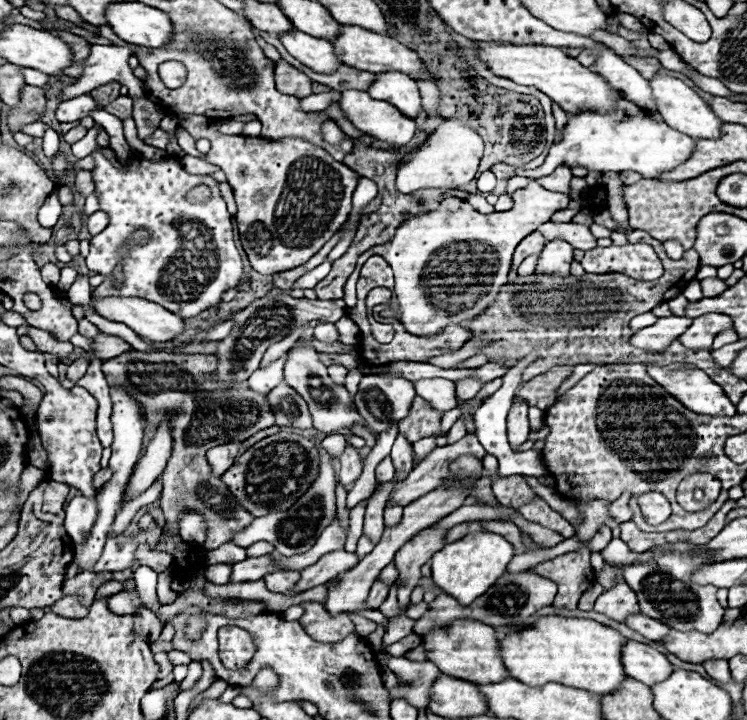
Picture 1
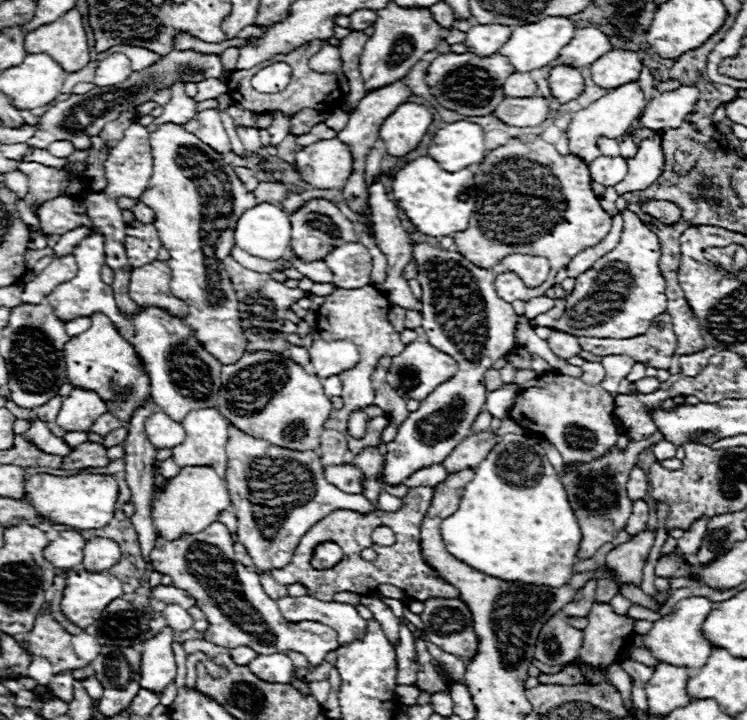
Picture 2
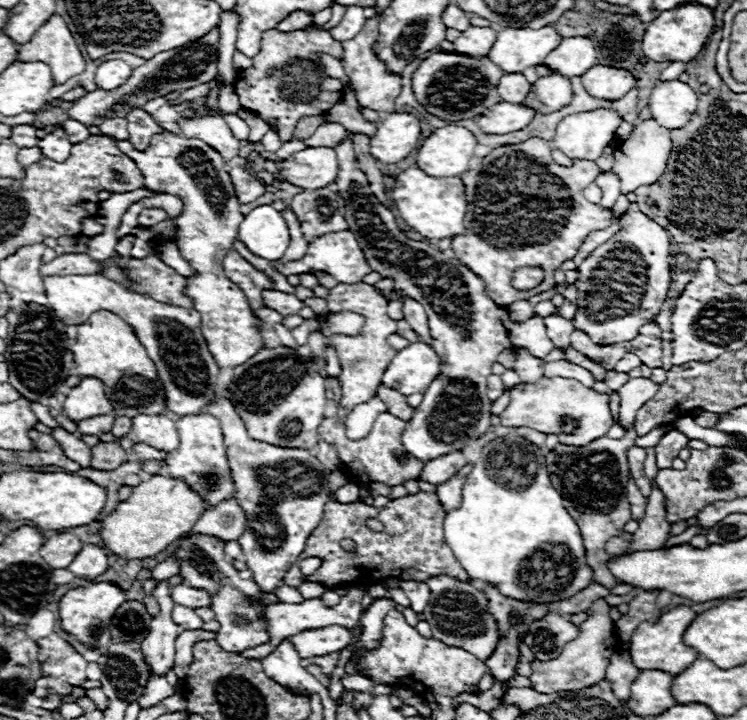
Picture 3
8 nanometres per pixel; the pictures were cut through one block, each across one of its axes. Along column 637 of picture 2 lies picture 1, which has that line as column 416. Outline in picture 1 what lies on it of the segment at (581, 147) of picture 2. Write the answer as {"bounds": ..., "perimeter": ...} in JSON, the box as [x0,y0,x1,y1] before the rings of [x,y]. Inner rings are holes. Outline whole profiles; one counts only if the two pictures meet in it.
{"bounds":[368,72,422,118],"perimeter":[[[400,72],[378,74],[368,92],[376,100],[390,102],[408,118],[416,118],[422,112],[422,96],[418,84],[406,74]]]}

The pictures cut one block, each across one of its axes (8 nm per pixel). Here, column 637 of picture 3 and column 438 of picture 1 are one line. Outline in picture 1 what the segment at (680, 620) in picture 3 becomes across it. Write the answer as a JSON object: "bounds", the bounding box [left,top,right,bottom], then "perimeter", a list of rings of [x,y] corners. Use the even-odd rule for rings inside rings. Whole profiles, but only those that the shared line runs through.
{"bounds":[422,620,510,684],"perimeter":[[[462,620],[448,628],[436,628],[434,632],[422,636],[422,644],[428,650],[428,660],[432,660],[448,676],[474,684],[492,684],[510,678],[510,672],[506,670],[500,656],[500,644],[494,636],[494,628],[484,626],[482,622]]]}

